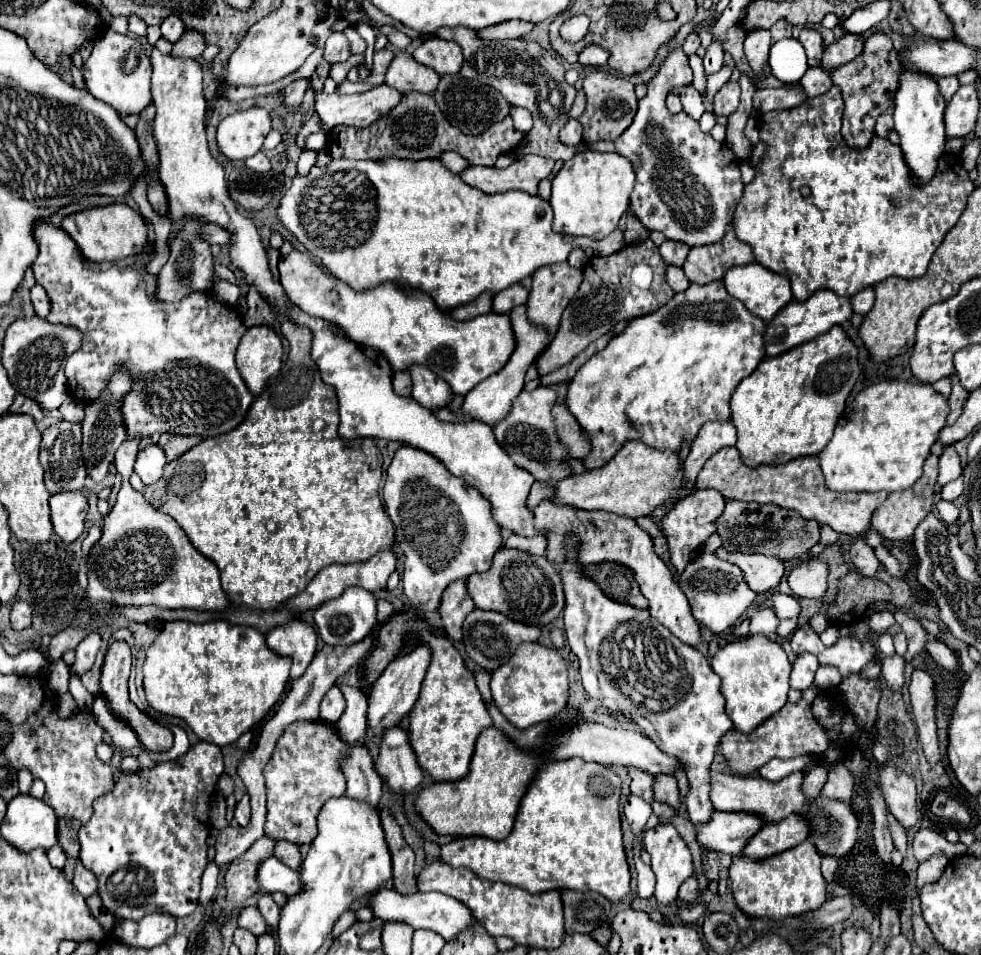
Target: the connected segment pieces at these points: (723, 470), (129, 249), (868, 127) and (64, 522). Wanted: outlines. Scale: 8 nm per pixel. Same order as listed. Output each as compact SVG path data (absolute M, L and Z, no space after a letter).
M724 447L714 453L698 475L698 489L718 489L726 499L774 503L786 509L798 511L804 519L816 519L822 525L830 525L836 533L862 535L870 529L872 513L886 501L888 493L836 493L826 489L824 475L816 457L798 457L782 465L758 465L748 467L742 463L736 447Z
M124 203L104 205L104 207L90 207L84 211L78 211L74 215L64 217L62 229L78 243L80 251L96 263L102 261L120 261L124 257L136 255L142 251L142 247L148 243L148 229L144 225L144 219L140 213L136 213L132 207Z
M878 31L868 35L864 43L864 51L856 59L832 71L832 81L842 89L842 97L846 103L844 119L842 119L842 137L848 143L848 147L856 151L870 147L872 139L876 137L874 131L876 119L890 107L892 97L896 93L898 73L900 73L900 59L892 45L892 39Z
M86 491L60 493L50 497L50 519L54 525L54 533L62 537L66 543L76 541L84 531L84 517L88 511L88 495Z

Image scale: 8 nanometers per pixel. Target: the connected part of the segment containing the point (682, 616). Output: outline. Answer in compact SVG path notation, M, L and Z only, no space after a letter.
M552 497L540 501L534 507L534 517L536 517L536 527L538 529L548 529L548 561L560 563L562 561L562 533L570 531L574 533L580 541L580 563L590 565L590 563L602 563L602 561L616 561L626 567L630 567L636 575L636 581L640 585L640 591L644 597L650 601L650 613L664 625L668 627L682 643L696 647L700 645L700 623L696 623L688 599L672 579L672 573L666 569L664 561L654 553L652 547L652 537L646 535L644 529L638 527L634 519L624 519L618 515L608 515L604 511L576 511L576 507L556 507L552 503Z

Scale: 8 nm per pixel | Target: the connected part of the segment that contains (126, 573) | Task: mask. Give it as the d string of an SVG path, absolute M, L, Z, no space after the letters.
M126 441L120 445L120 449L116 451L116 471L122 475L122 487L116 495L116 503L114 507L110 509L110 513L104 517L104 527L102 527L102 537L92 545L90 549L90 555L86 559L86 567L90 567L90 573L88 573L88 587L86 587L86 605L88 607L94 607L96 603L110 603L110 605L118 605L118 607L126 607L126 605L132 605L132 607L146 607L146 605L156 605L156 607L162 607L162 609L194 609L194 611L224 611L232 605L232 601L228 599L228 595L224 593L222 585L220 585L220 573L218 573L218 567L206 559L188 539L188 535L184 533L184 529L168 515L156 511L138 491L134 491L134 487L130 485L130 475L132 475L132 467L134 467L134 461L136 461L136 451L138 451L138 443L134 441Z

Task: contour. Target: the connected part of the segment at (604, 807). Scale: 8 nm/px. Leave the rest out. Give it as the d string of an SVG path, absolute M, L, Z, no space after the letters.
M580 757L552 761L536 775L536 783L530 783L528 793L520 803L514 829L504 841L488 837L456 837L442 847L440 857L452 867L468 867L480 879L512 883L532 893L550 889L592 889L608 901L618 903L630 893L630 867L626 863L620 831L620 791L622 779L604 765L588 763Z

